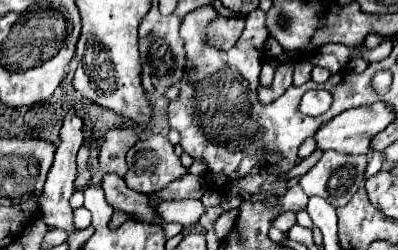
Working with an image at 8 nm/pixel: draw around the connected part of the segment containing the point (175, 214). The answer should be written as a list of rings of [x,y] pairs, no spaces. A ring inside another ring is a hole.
[[[180,200],[180,202],[162,202],[158,206],[158,214],[164,222],[180,222],[182,226],[192,226],[204,214],[204,206],[200,200]]]

